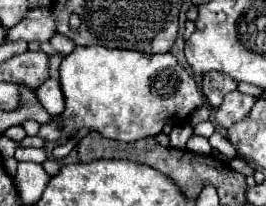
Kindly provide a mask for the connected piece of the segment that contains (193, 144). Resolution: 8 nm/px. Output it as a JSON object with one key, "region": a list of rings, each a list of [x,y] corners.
{"region":[[[192,135],[190,139],[188,139],[188,143],[186,143],[186,149],[190,149],[190,151],[194,151],[194,153],[210,153],[210,143],[208,143],[208,139],[206,137],[200,137],[200,135]]]}

